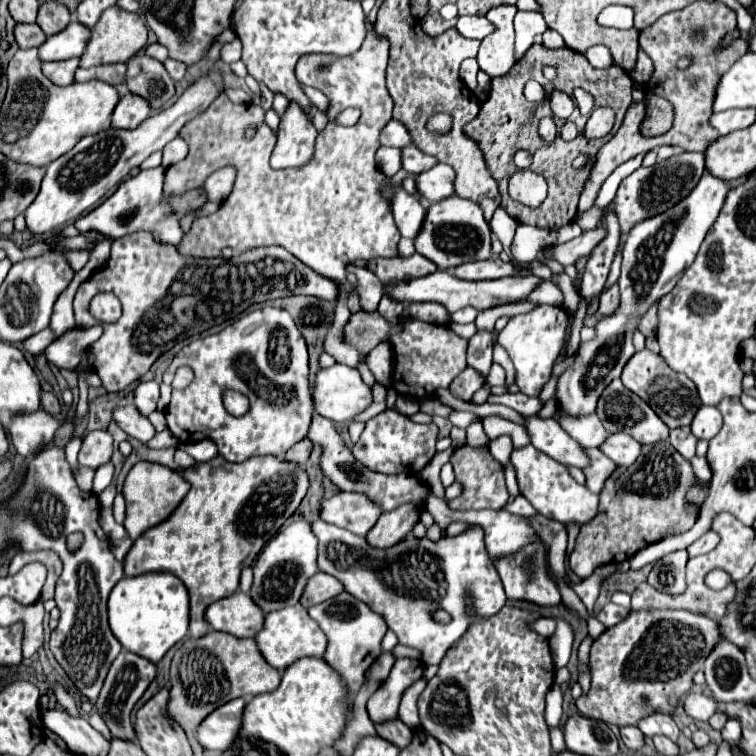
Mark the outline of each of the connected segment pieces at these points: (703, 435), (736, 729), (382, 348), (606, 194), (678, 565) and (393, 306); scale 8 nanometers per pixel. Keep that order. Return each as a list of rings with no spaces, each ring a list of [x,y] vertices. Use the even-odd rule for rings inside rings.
[[[700,407],[694,421],[692,421],[692,433],[698,439],[712,439],[722,427],[722,415],[716,407]]]
[[[728,719],[726,725],[724,725],[724,729],[722,729],[722,737],[724,737],[724,741],[736,745],[738,739],[740,739],[740,733],[742,733],[742,729],[740,729],[738,719]]]
[[[378,343],[366,357],[368,367],[372,371],[372,375],[382,383],[382,385],[390,385],[392,379],[392,365],[394,365],[394,357],[392,357],[392,347],[388,343]]]
[[[638,155],[638,157],[630,159],[630,161],[626,161],[624,165],[620,165],[620,167],[618,167],[618,169],[604,181],[604,185],[600,187],[598,197],[596,197],[596,201],[594,201],[594,207],[602,207],[602,205],[606,205],[606,203],[610,203],[610,201],[614,199],[620,181],[622,181],[624,177],[628,177],[632,171],[636,171],[636,169],[640,167],[642,157],[644,157],[644,155]]]
[[[674,551],[658,559],[648,575],[648,583],[658,589],[676,595],[682,593],[686,583],[684,583],[684,567],[686,567],[686,551]]]
[[[382,297],[380,301],[380,307],[378,307],[378,313],[388,321],[388,323],[398,323],[398,319],[402,317],[402,303],[396,303],[388,297]]]

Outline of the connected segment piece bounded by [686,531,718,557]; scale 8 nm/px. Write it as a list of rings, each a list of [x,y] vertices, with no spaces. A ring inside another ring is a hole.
[[[708,531],[708,533],[704,533],[698,541],[694,541],[686,551],[688,551],[688,555],[690,555],[690,557],[704,555],[704,553],[712,551],[712,549],[716,547],[716,543],[718,543],[718,535],[716,535],[714,531]]]

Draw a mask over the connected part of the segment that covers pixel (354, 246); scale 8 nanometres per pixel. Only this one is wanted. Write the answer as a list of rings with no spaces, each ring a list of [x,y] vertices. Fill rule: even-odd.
[[[366,21],[366,39],[354,55],[338,57],[338,55],[310,53],[298,59],[296,77],[304,77],[304,85],[316,87],[328,97],[328,109],[324,111],[324,115],[328,117],[328,125],[316,137],[316,147],[314,147],[314,155],[310,163],[304,163],[302,167],[274,171],[268,165],[268,155],[274,149],[276,133],[268,125],[264,125],[264,109],[256,107],[254,103],[236,105],[222,93],[202,115],[186,123],[186,127],[182,127],[180,131],[180,137],[188,143],[190,151],[186,159],[166,169],[164,195],[180,195],[194,187],[200,187],[210,173],[226,165],[232,165],[236,169],[236,181],[230,195],[222,201],[216,213],[208,217],[198,217],[192,223],[192,229],[190,233],[186,233],[186,239],[182,239],[182,243],[178,245],[178,251],[190,257],[218,257],[224,247],[248,251],[252,247],[262,247],[262,245],[280,245],[286,251],[290,251],[294,257],[298,257],[304,265],[308,265],[310,269],[338,283],[340,299],[336,301],[336,309],[334,309],[334,329],[340,331],[342,327],[346,327],[346,319],[350,319],[350,311],[346,307],[348,292],[346,263],[356,259],[376,259],[376,257],[398,255],[396,245],[400,241],[400,233],[390,211],[390,201],[382,195],[382,189],[388,185],[400,187],[402,181],[408,177],[416,179],[416,175],[409,174],[404,169],[392,177],[386,177],[376,165],[376,151],[380,149],[378,139],[380,139],[382,127],[386,127],[386,123],[392,119],[392,99],[386,91],[386,63],[388,63],[388,43],[386,39],[376,35],[374,23],[370,21]],[[320,65],[326,65],[326,69],[318,71]],[[346,107],[358,107],[362,111],[358,123],[352,127],[342,127],[334,123],[336,115],[344,111]],[[250,123],[258,123],[258,133],[254,139],[242,141],[242,129],[248,127]]]

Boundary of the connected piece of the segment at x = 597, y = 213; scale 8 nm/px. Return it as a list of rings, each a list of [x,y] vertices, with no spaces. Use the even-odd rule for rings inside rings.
[[[588,209],[584,213],[578,213],[578,225],[582,229],[594,229],[602,219],[602,209]]]

